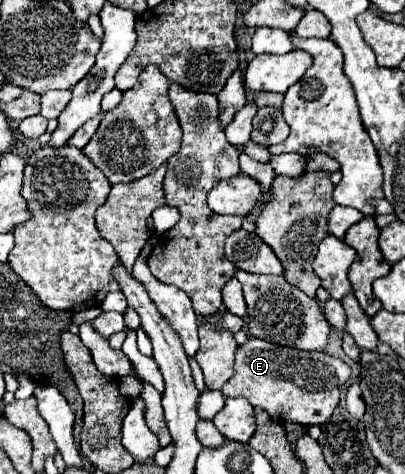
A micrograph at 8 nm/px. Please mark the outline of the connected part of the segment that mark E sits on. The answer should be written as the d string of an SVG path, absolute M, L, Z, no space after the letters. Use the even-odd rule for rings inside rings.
M249 337L235 357L235 373L223 385L225 397L245 397L253 407L261 407L273 421L293 421L299 425L323 425L335 411L341 387L351 377L351 369L327 353L305 353Z

